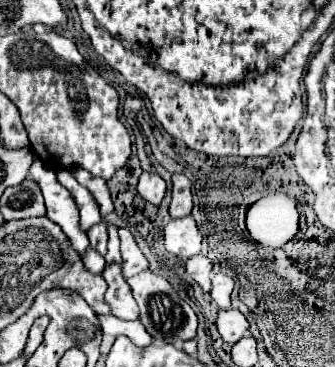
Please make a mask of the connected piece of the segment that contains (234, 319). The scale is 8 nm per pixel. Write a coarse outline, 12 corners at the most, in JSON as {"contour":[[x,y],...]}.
{"contour":[[219,310],[217,330],[235,344],[249,322],[239,310]]}

